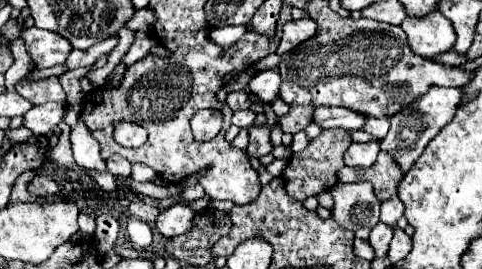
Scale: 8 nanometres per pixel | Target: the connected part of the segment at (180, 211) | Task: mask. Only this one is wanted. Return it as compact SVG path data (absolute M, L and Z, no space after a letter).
M175 203L171 205L169 209L163 209L155 221L155 229L171 239L171 237L177 237L177 235L183 235L191 229L191 219L193 219L195 211L191 211L187 205L181 205L181 203Z

